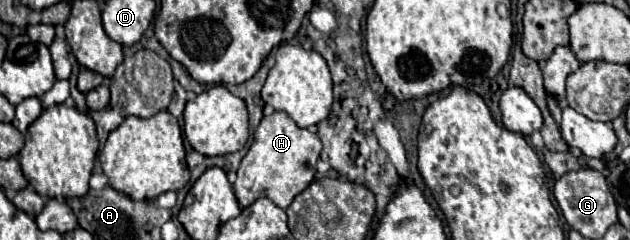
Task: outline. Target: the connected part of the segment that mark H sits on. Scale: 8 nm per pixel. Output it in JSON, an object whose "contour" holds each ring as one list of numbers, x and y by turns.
{"contour":[[284,111,272,113,260,121,254,131,254,143,244,155,238,179,234,183,236,199,242,207,252,205,260,197,268,197,274,205,286,209,298,193,302,193,316,175,316,161,322,143,316,133,300,129]]}

